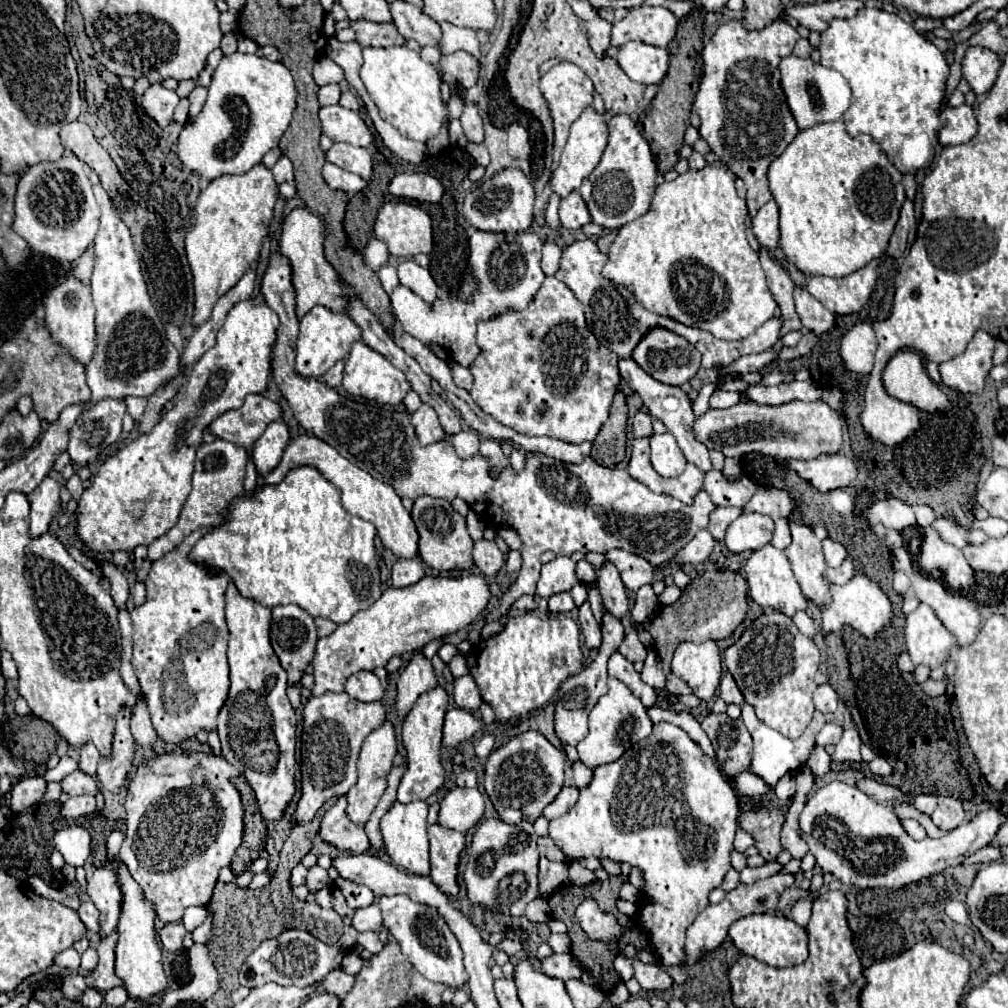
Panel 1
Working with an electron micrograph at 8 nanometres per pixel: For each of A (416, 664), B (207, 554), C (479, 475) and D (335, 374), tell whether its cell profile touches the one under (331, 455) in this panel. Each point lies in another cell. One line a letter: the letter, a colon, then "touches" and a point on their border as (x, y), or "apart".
A: apart
B: touches (334, 486)
C: touches (356, 464)
D: apart

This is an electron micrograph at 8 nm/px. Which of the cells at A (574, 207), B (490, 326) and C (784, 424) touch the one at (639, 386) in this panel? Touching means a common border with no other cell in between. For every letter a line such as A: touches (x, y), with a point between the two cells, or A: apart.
A: apart
B: touches (618, 369)
C: touches (697, 438)

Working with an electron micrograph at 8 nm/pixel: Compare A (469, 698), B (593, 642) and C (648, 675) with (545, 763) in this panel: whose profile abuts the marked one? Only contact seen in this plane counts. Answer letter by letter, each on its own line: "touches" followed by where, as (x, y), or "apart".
A: apart
B: apart
C: apart

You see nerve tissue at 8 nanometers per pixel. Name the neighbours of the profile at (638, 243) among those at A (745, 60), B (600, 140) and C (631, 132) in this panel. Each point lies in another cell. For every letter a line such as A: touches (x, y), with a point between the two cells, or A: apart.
A: touches (730, 170)
B: apart
C: touches (645, 212)

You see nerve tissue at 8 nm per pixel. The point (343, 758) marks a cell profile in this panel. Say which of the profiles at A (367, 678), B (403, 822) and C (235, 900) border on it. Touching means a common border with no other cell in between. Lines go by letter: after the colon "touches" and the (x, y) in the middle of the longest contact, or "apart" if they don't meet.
A: touches (361, 700)
B: apart
C: touches (305, 822)

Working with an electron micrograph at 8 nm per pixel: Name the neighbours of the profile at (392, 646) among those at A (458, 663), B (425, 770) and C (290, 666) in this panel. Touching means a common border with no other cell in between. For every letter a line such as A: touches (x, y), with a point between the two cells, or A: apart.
A: apart
B: apart
C: touches (314, 650)

